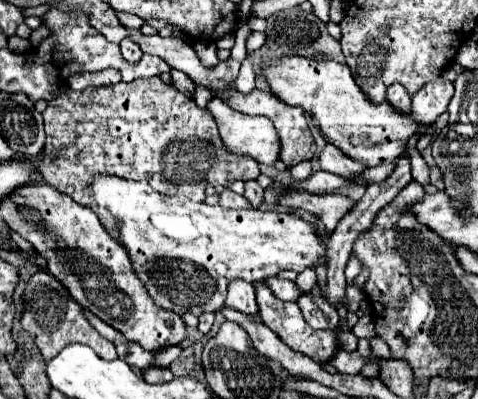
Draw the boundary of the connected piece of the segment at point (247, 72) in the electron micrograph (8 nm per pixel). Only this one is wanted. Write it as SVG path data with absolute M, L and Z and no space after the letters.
M245 58L243 64L241 64L239 76L237 76L237 80L235 80L235 88L237 88L237 92L241 92L241 94L249 94L249 92L253 92L253 88L255 88L255 72L253 72L253 64L251 64L249 58Z

